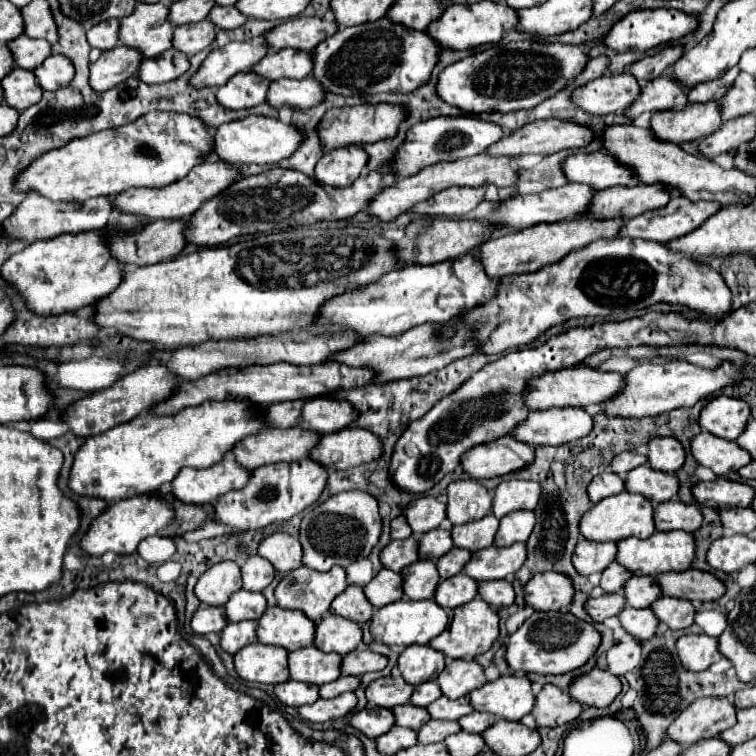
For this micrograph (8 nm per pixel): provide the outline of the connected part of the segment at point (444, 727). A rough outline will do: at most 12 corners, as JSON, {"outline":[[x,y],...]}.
{"outline":[[428,721],[418,743],[438,743],[462,731],[458,721]]}

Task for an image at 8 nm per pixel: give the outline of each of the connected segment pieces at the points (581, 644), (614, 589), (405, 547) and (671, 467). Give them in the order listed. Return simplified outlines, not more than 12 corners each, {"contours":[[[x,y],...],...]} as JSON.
{"contours":[[[534,611],[510,635],[512,671],[562,675],[600,647],[570,611]],[[618,563],[604,569],[600,587],[606,593],[622,593],[632,577]],[[418,539],[390,541],[380,559],[386,569],[418,561]],[[676,437],[648,443],[650,467],[676,473],[686,449]]]}

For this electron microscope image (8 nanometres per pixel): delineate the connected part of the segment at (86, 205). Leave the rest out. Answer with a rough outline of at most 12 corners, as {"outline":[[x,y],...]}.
{"outline":[[30,193],[4,221],[12,239],[104,229],[114,197]]}

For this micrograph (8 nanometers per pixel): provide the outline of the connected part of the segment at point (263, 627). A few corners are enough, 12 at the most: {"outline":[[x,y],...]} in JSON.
{"outline":[[268,607],[258,641],[298,651],[316,623],[298,609]]}

